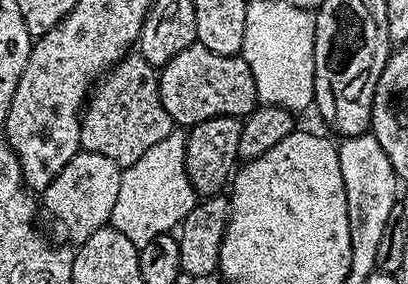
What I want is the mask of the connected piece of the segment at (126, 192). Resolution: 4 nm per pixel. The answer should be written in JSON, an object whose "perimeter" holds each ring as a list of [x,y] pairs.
{"perimeter":[[[174,130],[167,138],[163,138],[163,142],[155,142],[155,146],[151,146],[151,150],[147,150],[139,162],[128,165],[121,173],[119,196],[108,223],[119,230],[119,234],[131,238],[139,250],[157,236],[166,235],[170,231],[169,224],[180,225],[199,202],[185,165],[186,145],[186,133]]]}

